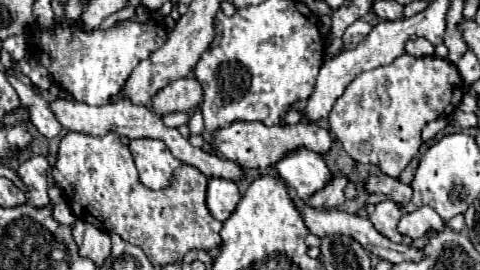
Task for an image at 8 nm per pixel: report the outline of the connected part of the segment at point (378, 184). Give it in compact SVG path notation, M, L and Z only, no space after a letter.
M387 175L371 177L367 181L365 189L369 193L383 193L383 195L387 195L393 201L399 201L399 203L407 203L411 199L411 193L413 193L409 185L403 185L403 183L399 183L399 179L393 179L393 177L387 177Z

